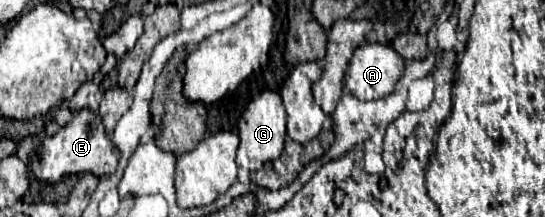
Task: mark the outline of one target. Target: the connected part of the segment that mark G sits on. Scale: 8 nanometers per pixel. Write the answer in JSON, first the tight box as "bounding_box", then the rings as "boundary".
{"bounding_box":[236,91,286,171],"boundary":[[[264,91],[258,97],[254,97],[238,121],[238,133],[240,133],[240,147],[236,153],[238,167],[256,171],[266,161],[278,159],[284,149],[284,139],[286,139],[286,111],[284,111],[280,93]]]}

